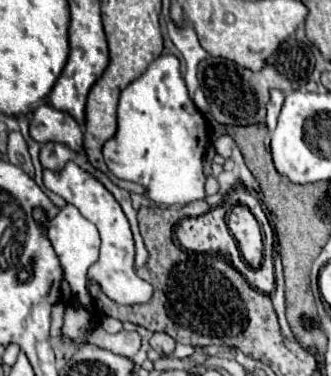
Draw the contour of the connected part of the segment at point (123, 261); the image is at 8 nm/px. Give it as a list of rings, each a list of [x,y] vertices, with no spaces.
[[[75,162],[65,164],[65,168],[61,172],[49,172],[43,170],[43,182],[45,186],[59,194],[65,202],[73,204],[81,216],[85,216],[89,222],[93,222],[99,228],[101,234],[101,256],[97,260],[97,264],[93,264],[87,272],[87,282],[97,282],[101,292],[119,302],[119,304],[143,304],[145,300],[149,300],[149,296],[153,296],[153,288],[149,282],[145,282],[143,278],[137,276],[135,270],[135,242],[133,242],[133,234],[131,234],[131,226],[129,220],[125,216],[125,212],[121,210],[119,202],[113,198],[113,194],[87,170],[79,168]]]

